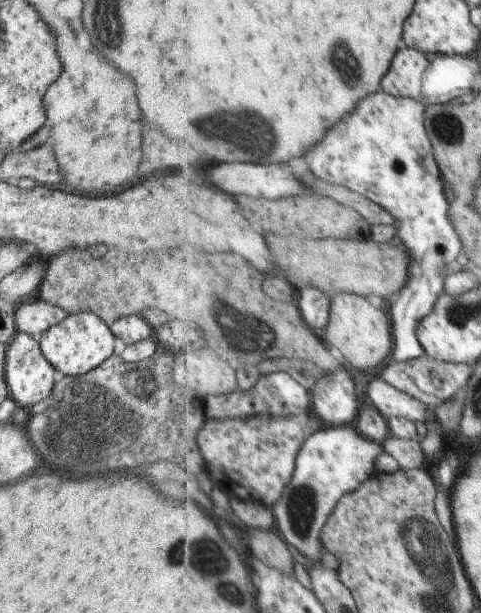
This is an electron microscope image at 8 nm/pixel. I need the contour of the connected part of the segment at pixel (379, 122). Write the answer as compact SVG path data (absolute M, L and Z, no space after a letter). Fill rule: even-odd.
M380 90L358 104L358 112L350 114L344 124L336 124L326 138L308 150L304 162L309 170L323 181L346 186L354 192L367 196L386 208L398 220L397 232L402 244L410 252L410 280L401 290L398 297L393 299L391 316L393 335L396 340L391 360L406 362L416 360L426 355L426 349L418 340L418 326L437 306L438 298L443 293L447 274L455 265L454 260L464 251L461 236L458 236L453 221L449 217L449 206L446 202L441 167L437 162L429 132L426 130L426 108L422 101L410 97L397 97Z

